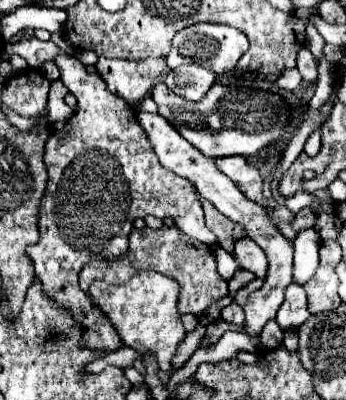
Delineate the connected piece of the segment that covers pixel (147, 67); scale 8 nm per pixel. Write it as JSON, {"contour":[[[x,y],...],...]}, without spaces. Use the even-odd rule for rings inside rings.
{"contour":[[[99,57],[99,75],[105,79],[109,85],[109,91],[117,93],[123,97],[127,103],[133,101],[133,97],[145,97],[149,95],[149,89],[155,87],[153,81],[141,81],[145,73],[151,77],[157,77],[165,65],[165,61],[153,59],[153,61],[125,61],[125,59],[109,59],[109,57]]]}

